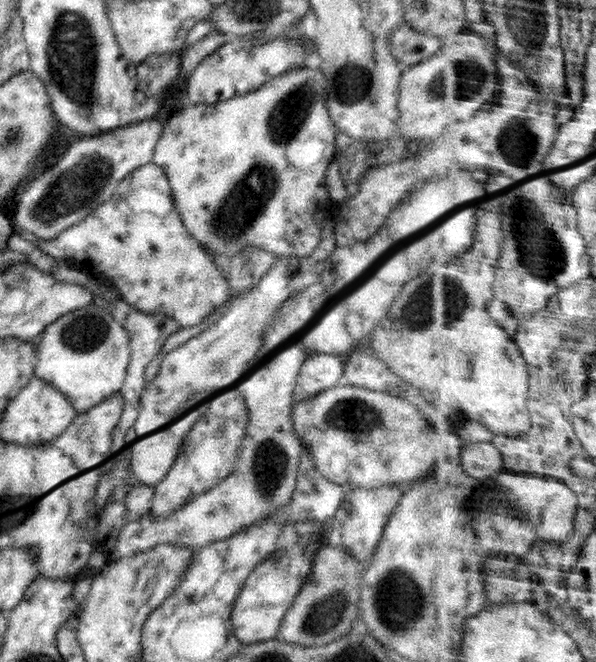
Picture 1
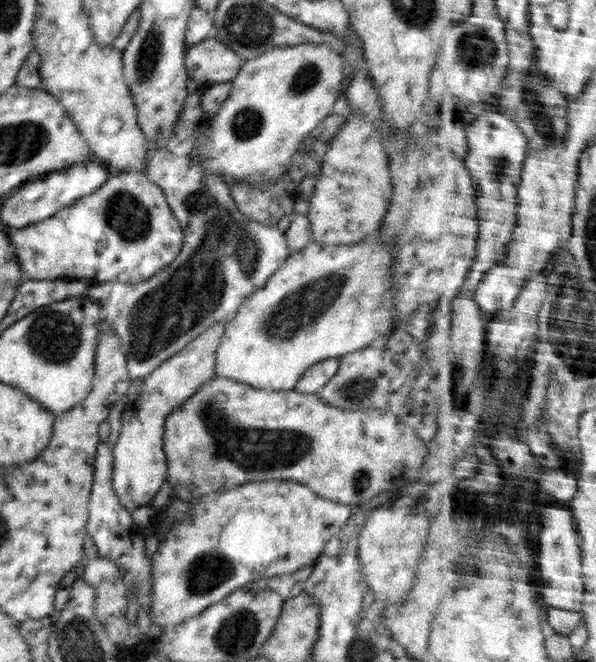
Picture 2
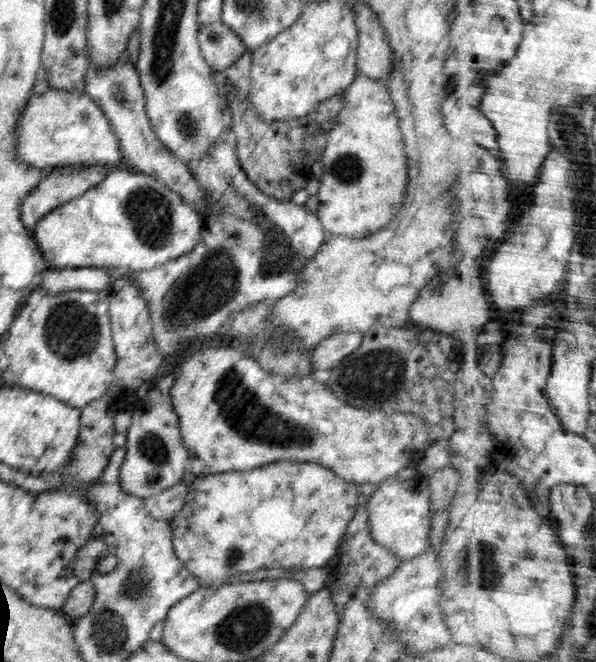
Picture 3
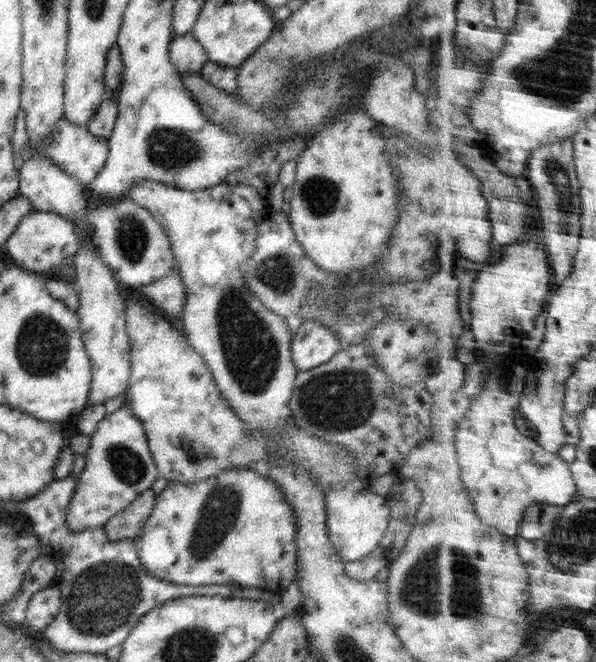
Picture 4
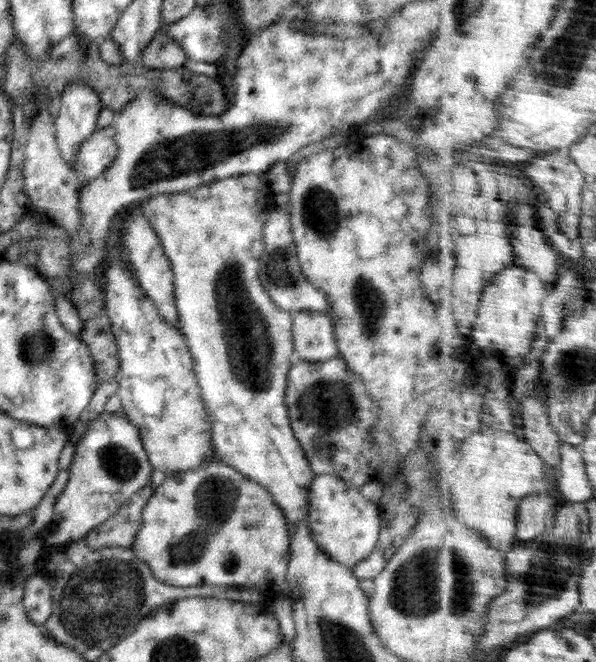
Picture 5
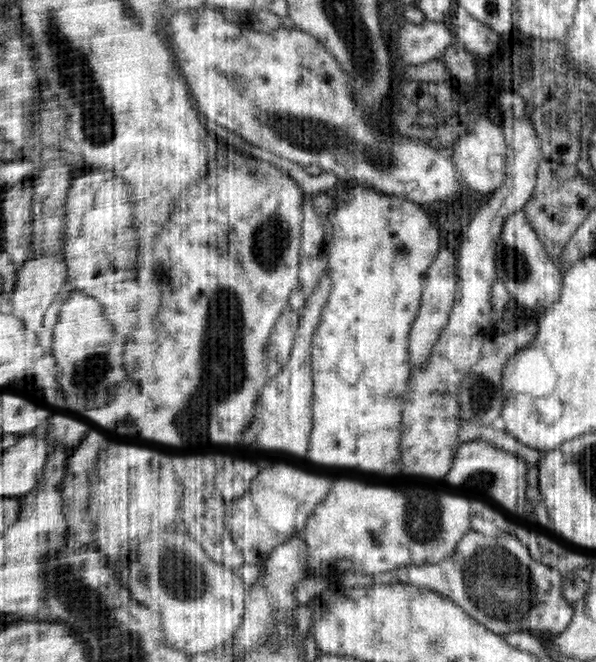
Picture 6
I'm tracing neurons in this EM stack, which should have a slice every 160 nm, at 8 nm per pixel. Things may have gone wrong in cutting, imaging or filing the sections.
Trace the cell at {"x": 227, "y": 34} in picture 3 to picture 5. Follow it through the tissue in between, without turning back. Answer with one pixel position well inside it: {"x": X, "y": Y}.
{"x": 162, "y": 53}

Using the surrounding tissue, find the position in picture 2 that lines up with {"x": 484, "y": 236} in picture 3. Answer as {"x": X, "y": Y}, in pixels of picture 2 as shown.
{"x": 462, "y": 255}

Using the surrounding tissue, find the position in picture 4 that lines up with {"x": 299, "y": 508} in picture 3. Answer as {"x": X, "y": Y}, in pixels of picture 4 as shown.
{"x": 271, "y": 523}

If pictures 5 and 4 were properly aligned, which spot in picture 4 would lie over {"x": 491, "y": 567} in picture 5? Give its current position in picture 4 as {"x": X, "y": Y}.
{"x": 491, "y": 567}

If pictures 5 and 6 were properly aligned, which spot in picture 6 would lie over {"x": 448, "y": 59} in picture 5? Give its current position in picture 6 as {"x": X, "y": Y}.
{"x": 145, "y": 64}

